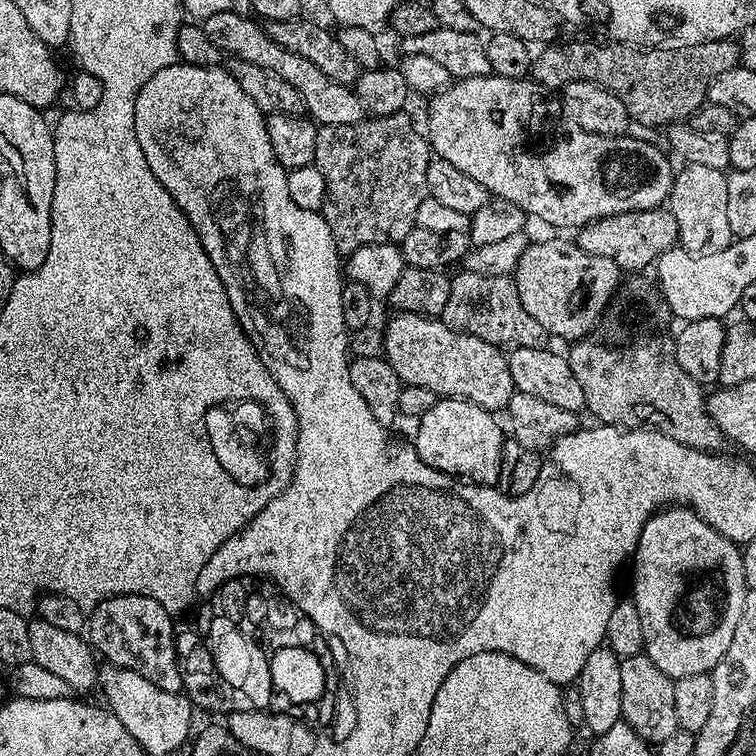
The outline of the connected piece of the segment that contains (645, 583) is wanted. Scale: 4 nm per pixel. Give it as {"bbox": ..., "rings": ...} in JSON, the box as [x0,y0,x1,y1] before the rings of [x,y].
{"bbox":[630,506,750,680],"rings":[[[668,506],[659,512],[654,512],[652,517],[642,526],[642,534],[638,538],[636,543],[635,553],[630,561],[630,569],[632,568],[632,592],[630,592],[630,598],[634,602],[634,606],[638,606],[638,618],[642,618],[642,638],[644,639],[644,651],[643,655],[650,658],[650,662],[654,662],[654,666],[658,666],[658,670],[662,670],[662,674],[672,677],[673,680],[678,678],[686,678],[686,674],[702,674],[703,672],[711,673],[716,664],[726,654],[726,650],[730,646],[730,638],[734,638],[734,629],[738,627],[738,618],[742,618],[742,606],[746,602],[746,594],[750,590],[748,585],[744,583],[744,571],[742,570],[742,558],[740,557],[741,549],[737,545],[733,544],[731,540],[727,540],[722,534],[718,534],[718,530],[714,530],[708,523],[703,520],[699,514],[692,511],[691,508],[683,506]]]}

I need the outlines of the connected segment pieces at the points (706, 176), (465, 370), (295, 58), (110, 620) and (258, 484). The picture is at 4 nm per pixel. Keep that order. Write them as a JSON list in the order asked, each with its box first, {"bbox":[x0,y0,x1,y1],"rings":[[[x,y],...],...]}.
[{"bbox":[666,166,734,256],"rings":[[[710,166],[681,167],[673,175],[672,193],[666,201],[678,222],[679,247],[695,256],[718,254],[718,250],[726,250],[734,237],[731,234],[729,219],[726,218],[726,182],[724,172],[710,170]]]},{"bbox":[383,312,516,414],"rings":[[[405,312],[391,318],[393,320],[389,322],[388,328],[383,329],[383,357],[404,384],[426,386],[426,390],[434,390],[440,398],[468,400],[493,414],[499,413],[499,408],[500,411],[507,409],[516,387],[514,378],[510,378],[507,355],[501,349],[495,348],[490,342],[482,342],[482,338],[474,338],[465,332],[455,332],[454,329],[447,328],[439,318],[425,318]]]},{"bbox":[202,10,365,126],"rings":[[[229,10],[204,18],[202,26],[210,37],[210,42],[214,42],[214,46],[218,46],[218,50],[225,57],[254,62],[254,66],[262,66],[262,70],[270,70],[278,74],[278,78],[286,78],[286,82],[290,82],[290,86],[294,86],[294,90],[302,94],[304,112],[317,125],[350,126],[365,119],[362,102],[358,102],[355,91],[349,85],[326,78],[326,74],[322,74],[322,70],[314,66],[314,62],[306,62],[306,58],[278,46],[278,42],[274,42],[274,38],[266,34],[264,27],[251,15],[248,16],[239,16],[236,10]]]},{"bbox":[86,594,184,693],"rings":[[[126,594],[107,596],[97,608],[91,609],[86,620],[86,639],[107,663],[134,670],[154,686],[167,692],[179,693],[184,687],[180,662],[176,659],[178,635],[172,629],[173,613],[168,612],[154,598]]]},{"bbox":[204,396,275,492],"rings":[[[225,396],[220,400],[212,401],[208,407],[204,407],[204,424],[206,424],[206,442],[210,446],[212,457],[218,464],[220,470],[226,470],[226,476],[236,484],[237,488],[241,488],[247,492],[254,492],[271,483],[275,476],[274,464],[274,418],[270,411],[270,406],[264,406],[262,402],[258,402],[257,397],[250,396]]]}]

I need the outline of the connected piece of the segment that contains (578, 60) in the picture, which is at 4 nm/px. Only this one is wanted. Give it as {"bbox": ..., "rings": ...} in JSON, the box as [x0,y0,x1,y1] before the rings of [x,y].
{"bbox":[530,38,742,130],"rings":[[[729,38],[726,40],[702,40],[699,44],[691,44],[690,46],[678,46],[677,48],[634,48],[628,44],[617,44],[615,42],[607,42],[608,44],[595,44],[592,40],[572,40],[569,44],[560,44],[561,42],[552,42],[544,48],[541,52],[537,51],[535,53],[534,59],[532,61],[532,70],[530,73],[531,79],[535,83],[539,84],[541,88],[545,90],[562,90],[570,82],[594,82],[598,86],[602,86],[606,90],[610,90],[610,94],[614,94],[614,98],[619,98],[622,101],[622,106],[626,106],[626,114],[629,120],[637,120],[644,126],[652,127],[654,129],[660,130],[665,126],[674,124],[677,122],[687,121],[694,114],[694,110],[698,110],[700,105],[705,103],[708,97],[708,88],[712,82],[720,74],[723,74],[739,65],[742,60],[742,48],[735,39]]]}

